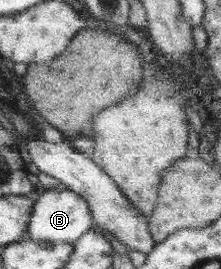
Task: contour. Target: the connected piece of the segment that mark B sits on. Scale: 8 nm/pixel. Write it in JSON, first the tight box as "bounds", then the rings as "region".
{"bounds":[28,188,94,244],"region":[[[68,188],[64,191],[46,190],[35,202],[28,239],[37,243],[74,244],[93,229],[94,224],[89,202],[81,194]]]}

